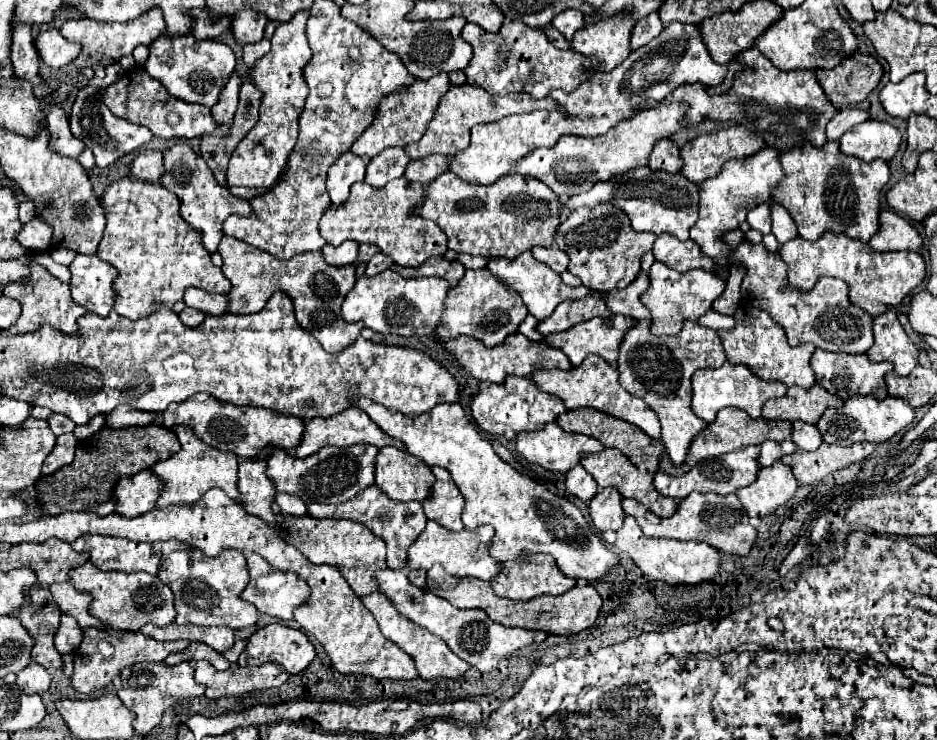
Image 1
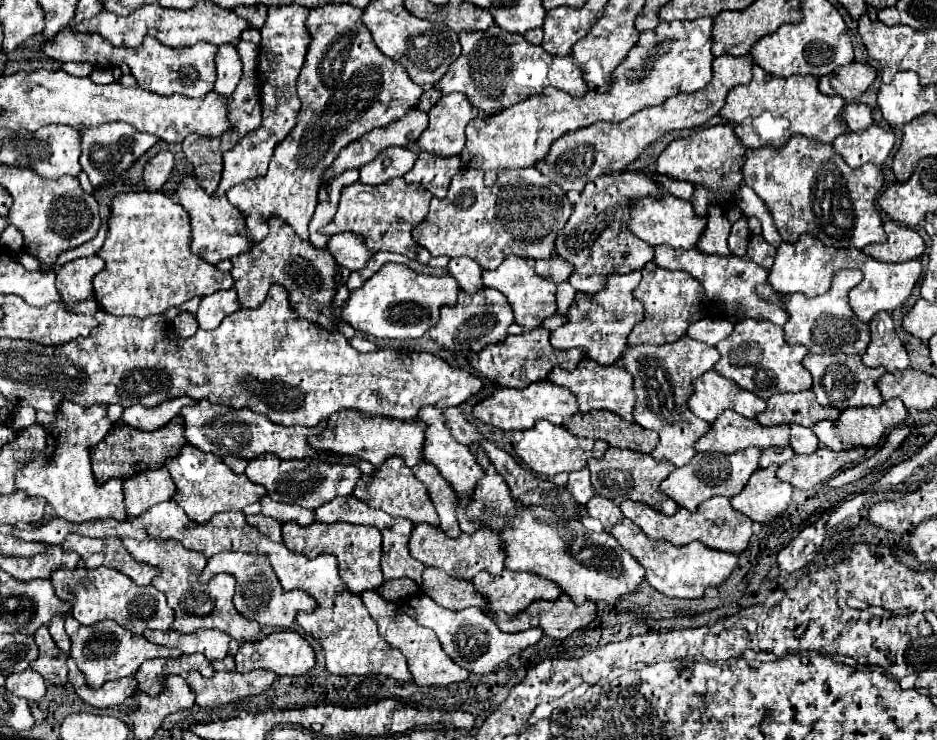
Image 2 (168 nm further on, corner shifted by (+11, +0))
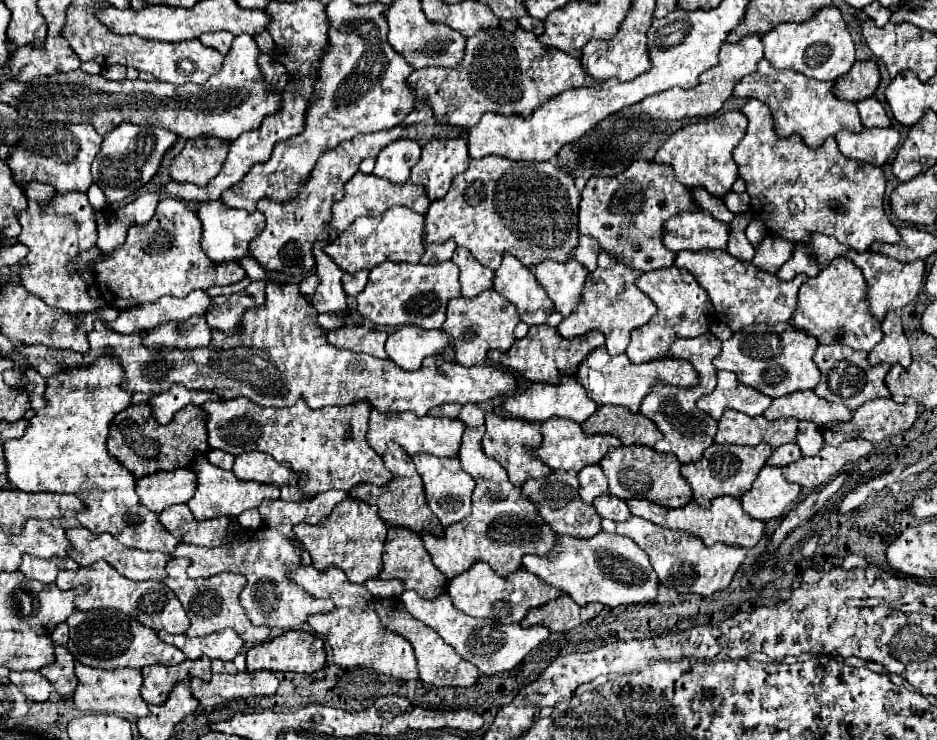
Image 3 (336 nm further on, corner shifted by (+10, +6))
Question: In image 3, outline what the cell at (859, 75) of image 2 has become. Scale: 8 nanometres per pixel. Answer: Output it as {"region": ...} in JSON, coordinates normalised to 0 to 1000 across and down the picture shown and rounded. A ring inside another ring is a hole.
{"region":[[[912,82],[908,96],[891,109],[889,126],[902,136],[919,136],[932,131],[938,115],[938,91],[934,82]]]}

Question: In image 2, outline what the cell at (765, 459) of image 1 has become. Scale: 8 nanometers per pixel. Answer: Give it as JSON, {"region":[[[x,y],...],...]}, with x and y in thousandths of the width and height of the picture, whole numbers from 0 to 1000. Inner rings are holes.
{"region":[[[837,601],[837,604],[822,604],[820,609],[813,609],[811,631],[815,634],[815,631],[820,631],[824,626],[837,626],[837,623],[841,623],[845,618],[847,618],[847,609],[841,601]]]}

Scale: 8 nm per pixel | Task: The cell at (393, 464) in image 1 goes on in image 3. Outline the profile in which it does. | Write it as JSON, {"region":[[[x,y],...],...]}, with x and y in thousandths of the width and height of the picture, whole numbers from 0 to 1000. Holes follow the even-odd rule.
{"region":[[[415,599],[413,612],[407,620],[409,620],[411,631],[419,639],[419,650],[415,655],[409,655],[407,661],[402,661],[400,655],[383,655],[372,669],[381,672],[381,674],[385,674],[385,677],[390,677],[394,682],[400,682],[402,696],[417,712],[434,712],[434,715],[439,715],[443,720],[458,718],[460,723],[473,726],[473,709],[466,704],[466,699],[454,682],[454,664],[451,664],[451,655],[449,655],[449,645],[441,634],[439,618],[424,599]]]}

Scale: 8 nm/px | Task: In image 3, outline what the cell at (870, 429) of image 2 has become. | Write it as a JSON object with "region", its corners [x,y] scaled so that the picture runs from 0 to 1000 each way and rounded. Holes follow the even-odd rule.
{"region":[[[936,539],[936,542],[927,542],[923,547],[919,547],[912,558],[910,558],[910,566],[904,569],[904,572],[885,572],[885,574],[878,574],[878,593],[880,599],[885,601],[895,601],[900,596],[906,596],[906,593],[915,593],[915,591],[921,591],[930,599],[938,599],[947,591],[953,591],[953,588],[959,588],[964,582],[970,582],[981,561],[981,553],[979,553],[979,542],[966,542],[964,547],[959,545],[953,545],[951,539]]]}

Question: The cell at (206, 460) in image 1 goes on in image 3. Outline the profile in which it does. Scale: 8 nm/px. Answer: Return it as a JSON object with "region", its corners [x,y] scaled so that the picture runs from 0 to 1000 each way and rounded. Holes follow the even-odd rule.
{"region":[[[210,618],[210,623],[206,623],[204,628],[206,634],[210,634],[210,666],[206,669],[206,674],[200,680],[204,693],[208,696],[208,701],[219,704],[219,701],[229,701],[229,699],[253,699],[255,693],[276,685],[279,677],[283,674],[298,674],[298,658],[296,655],[279,655],[274,650],[255,650],[253,645],[249,645],[249,636],[238,636],[232,634],[229,628],[223,628],[223,623],[219,623],[219,618]]]}

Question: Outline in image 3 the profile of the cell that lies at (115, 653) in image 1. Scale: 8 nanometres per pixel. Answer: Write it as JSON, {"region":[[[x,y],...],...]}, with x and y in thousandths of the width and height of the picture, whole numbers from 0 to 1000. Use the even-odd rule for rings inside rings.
{"region":[[[123,823],[104,826],[78,826],[72,836],[76,861],[72,869],[74,882],[91,896],[106,904],[127,904],[127,901],[157,901],[157,899],[191,899],[197,885],[168,861],[168,853],[150,845],[146,836],[136,836],[133,828]]]}

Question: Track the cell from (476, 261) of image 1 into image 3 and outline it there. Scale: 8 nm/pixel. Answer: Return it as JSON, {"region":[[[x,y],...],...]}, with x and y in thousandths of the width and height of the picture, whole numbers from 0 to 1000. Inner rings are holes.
{"region":[[[477,323],[475,328],[456,328],[456,326],[451,326],[451,334],[454,334],[454,342],[449,347],[451,358],[466,358],[471,353],[477,353],[477,350],[481,350],[483,339],[488,336],[483,323]]]}

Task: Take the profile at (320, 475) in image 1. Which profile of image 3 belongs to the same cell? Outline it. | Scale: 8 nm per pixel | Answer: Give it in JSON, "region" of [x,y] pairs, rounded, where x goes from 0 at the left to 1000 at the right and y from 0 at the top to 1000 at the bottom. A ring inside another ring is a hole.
{"region":[[[257,612],[251,618],[249,639],[257,650],[274,650],[277,653],[295,654],[299,659],[299,672],[303,677],[321,678],[334,672],[323,669],[318,657],[318,645],[311,645],[311,630],[298,626],[287,614]]]}

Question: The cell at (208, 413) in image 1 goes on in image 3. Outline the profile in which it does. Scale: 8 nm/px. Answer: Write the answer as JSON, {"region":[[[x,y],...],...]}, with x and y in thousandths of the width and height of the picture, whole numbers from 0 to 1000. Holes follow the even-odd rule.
{"region":[[[253,536],[247,542],[219,545],[217,553],[223,561],[221,582],[225,607],[238,607],[247,615],[270,607],[287,612],[293,623],[304,623],[315,639],[319,639],[319,661],[323,669],[336,672],[351,661],[372,666],[383,653],[407,658],[417,647],[407,618],[390,593],[396,558],[394,545],[332,553],[323,539],[319,539],[313,550],[279,553],[261,536]]]}

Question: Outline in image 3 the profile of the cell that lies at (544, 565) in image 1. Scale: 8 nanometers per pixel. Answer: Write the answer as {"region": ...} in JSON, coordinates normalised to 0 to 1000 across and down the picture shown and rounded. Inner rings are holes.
{"region":[[[509,758],[498,774],[492,774],[490,780],[481,782],[477,801],[492,828],[503,834],[518,834],[530,842],[554,842],[565,823],[577,820],[599,804],[597,796],[573,785],[573,780],[569,780],[569,774],[560,769],[554,769],[552,774],[545,774],[537,782],[526,774],[526,769],[515,758]]]}

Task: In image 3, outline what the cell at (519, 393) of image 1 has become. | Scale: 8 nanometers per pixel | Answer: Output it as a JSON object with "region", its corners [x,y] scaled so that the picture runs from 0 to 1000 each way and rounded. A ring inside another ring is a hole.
{"region":[[[603,509],[597,520],[582,520],[582,518],[569,518],[569,526],[562,531],[552,531],[545,534],[537,545],[539,555],[543,555],[547,564],[556,564],[562,569],[584,569],[586,564],[603,564],[612,566],[616,572],[622,572],[637,555],[637,545],[626,536],[624,523],[614,512],[614,509]]]}

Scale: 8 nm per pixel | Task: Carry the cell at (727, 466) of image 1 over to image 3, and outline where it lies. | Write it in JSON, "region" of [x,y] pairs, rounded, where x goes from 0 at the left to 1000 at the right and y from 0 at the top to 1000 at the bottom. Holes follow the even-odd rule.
{"region":[[[761,599],[757,607],[752,607],[748,623],[744,623],[740,628],[727,628],[727,642],[737,653],[740,674],[748,685],[757,688],[757,682],[763,672],[780,669],[784,674],[791,674],[801,661],[801,653],[806,650],[806,645],[810,642],[810,636],[814,634],[819,620],[823,618],[823,612],[825,612],[825,607],[816,599],[806,601],[806,604],[765,601],[765,599]]]}

